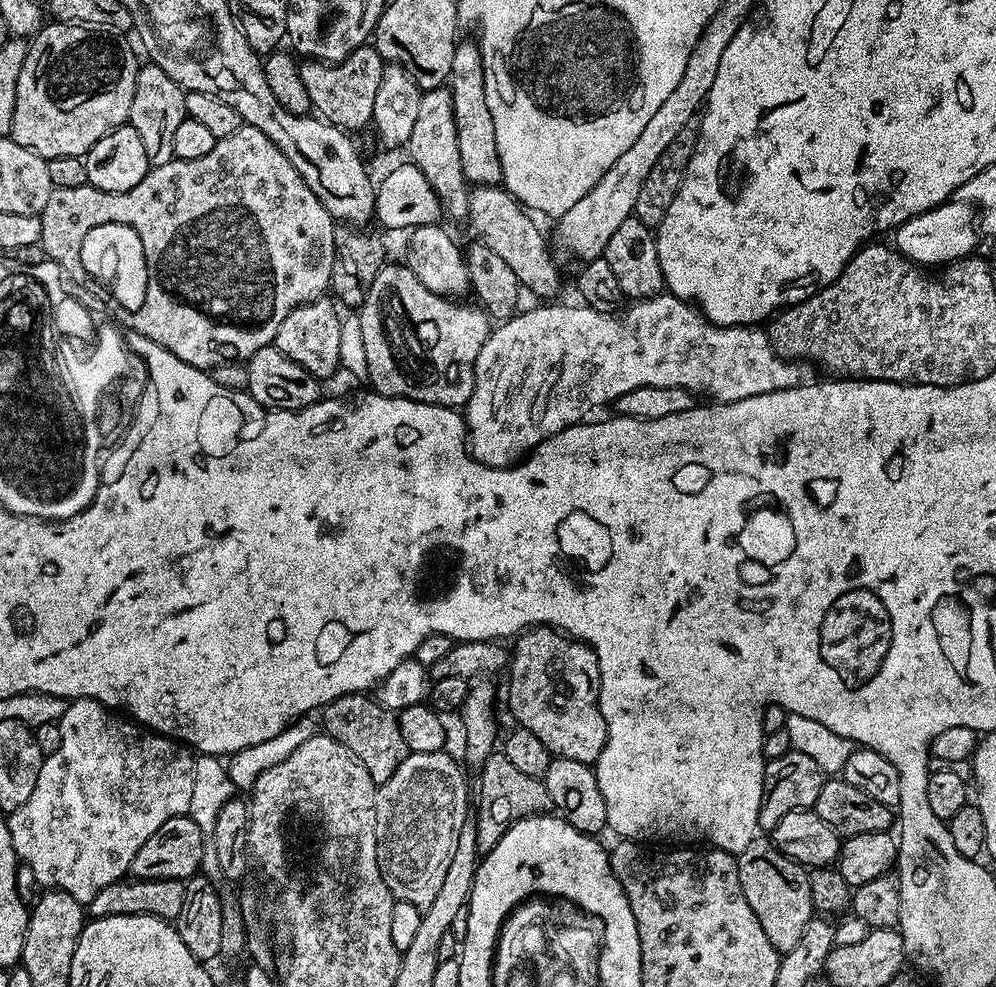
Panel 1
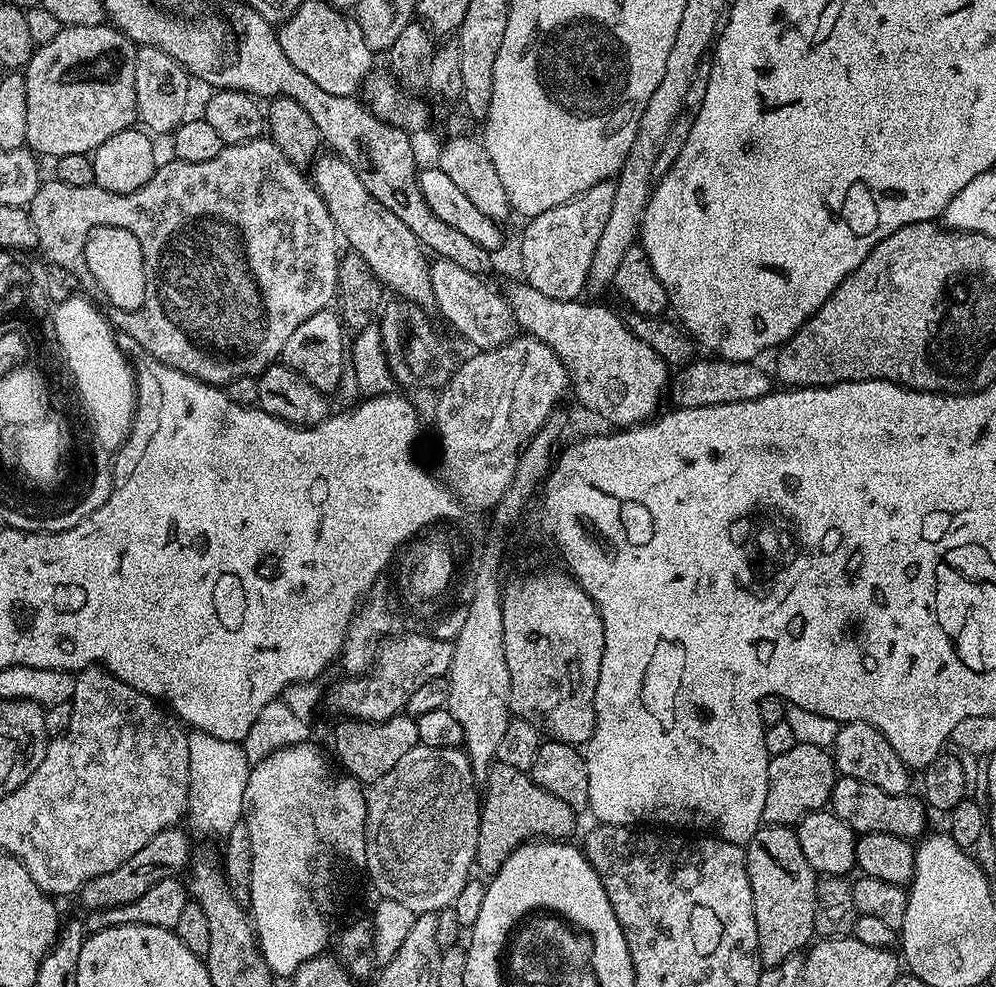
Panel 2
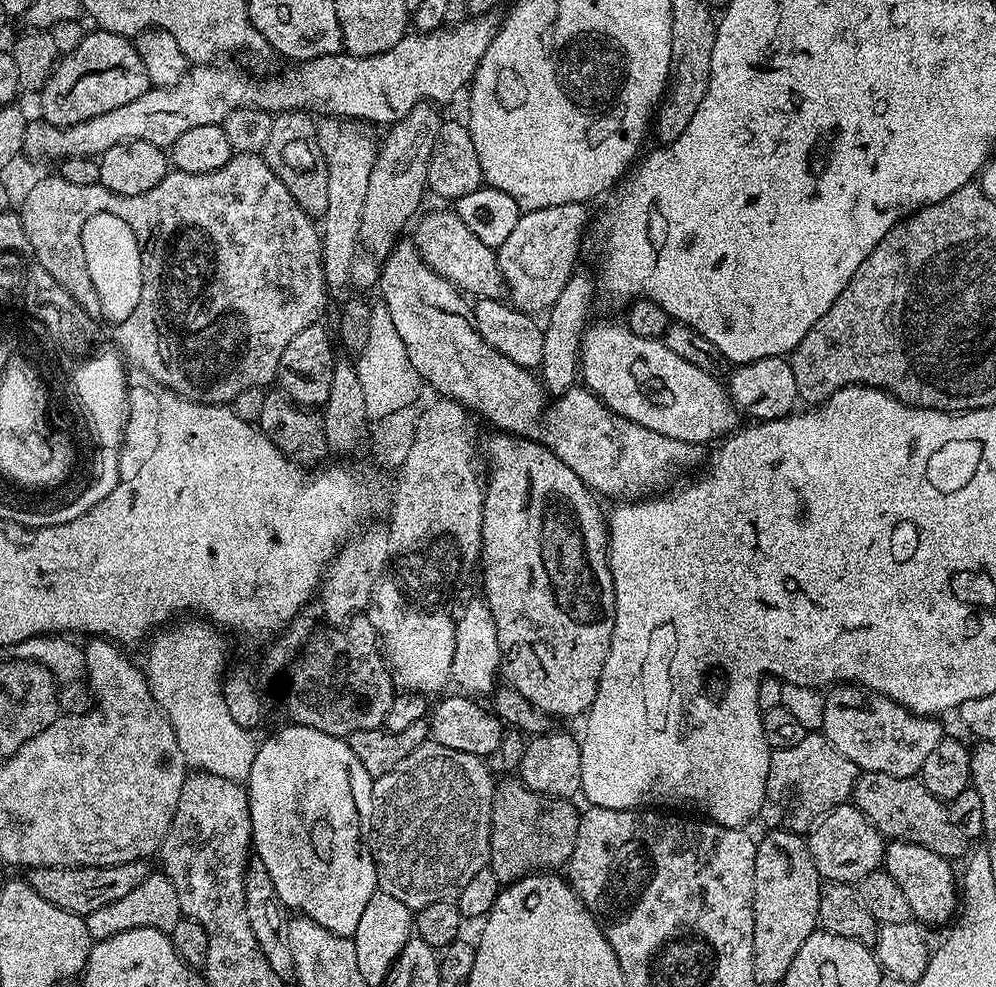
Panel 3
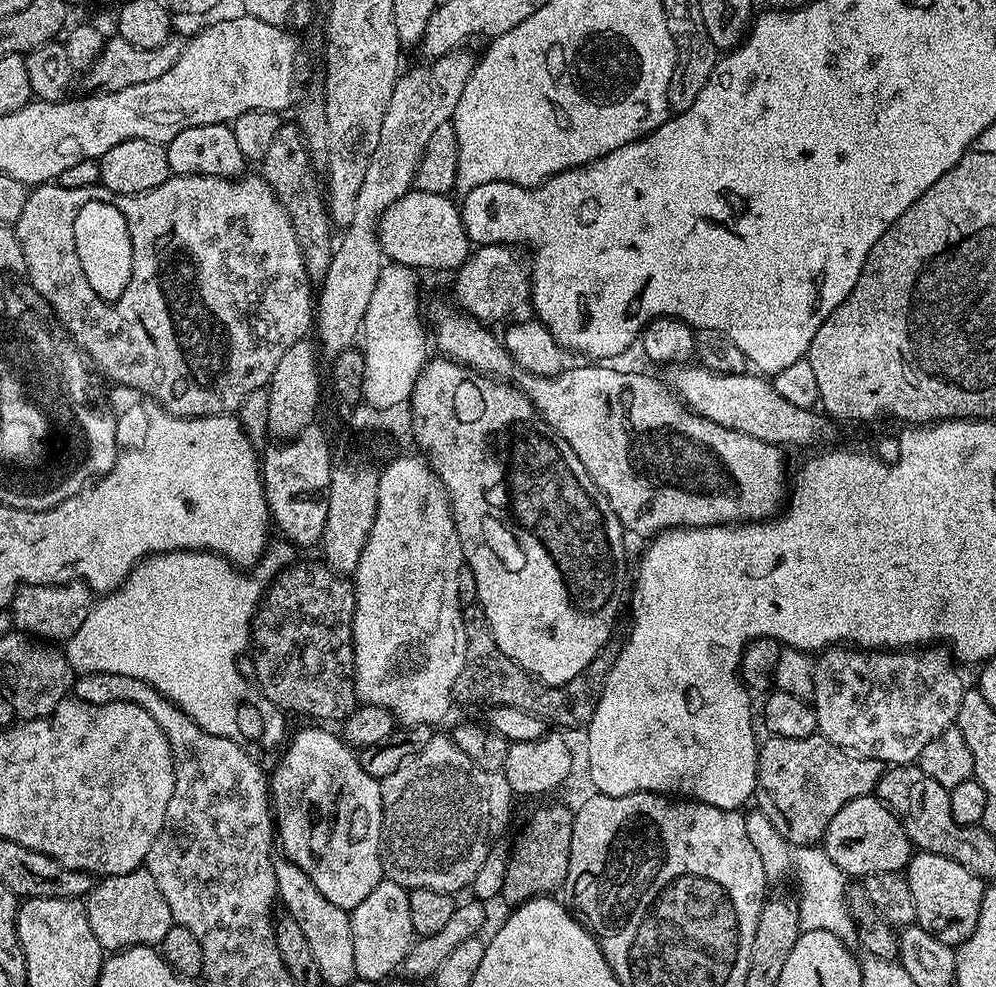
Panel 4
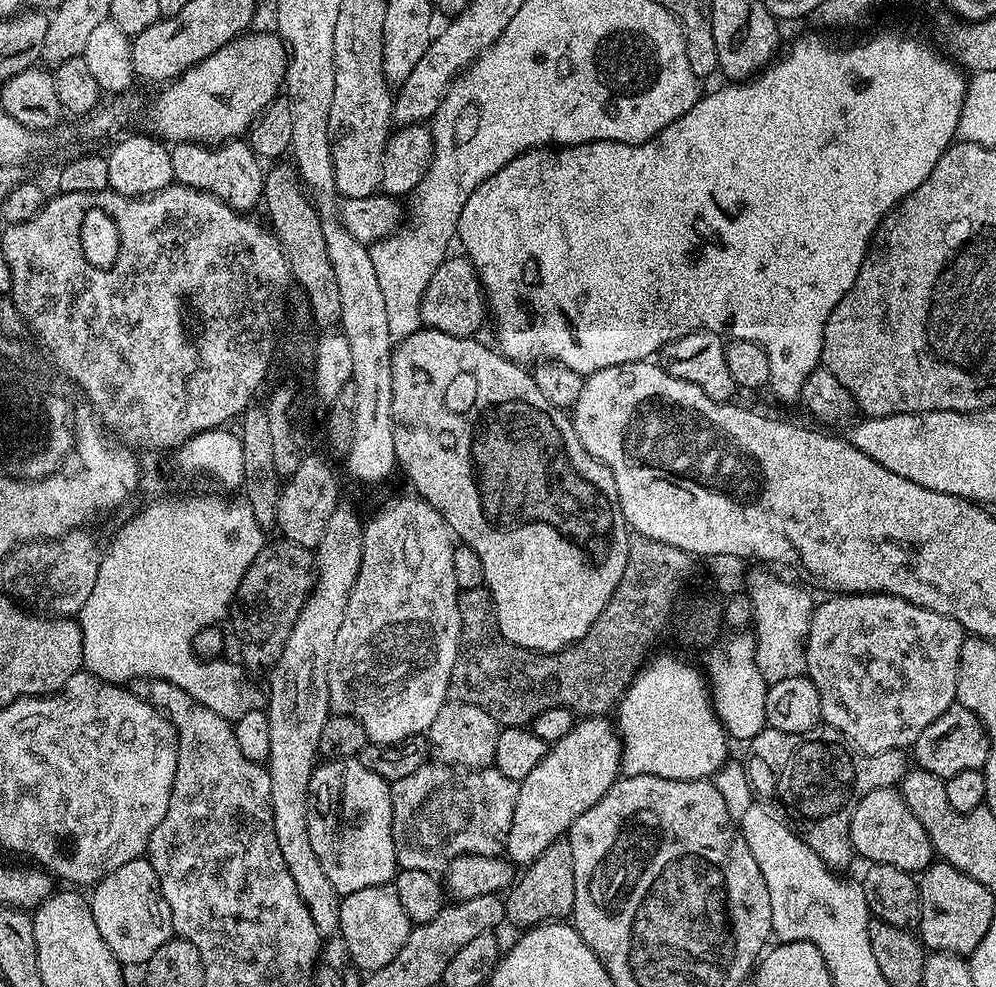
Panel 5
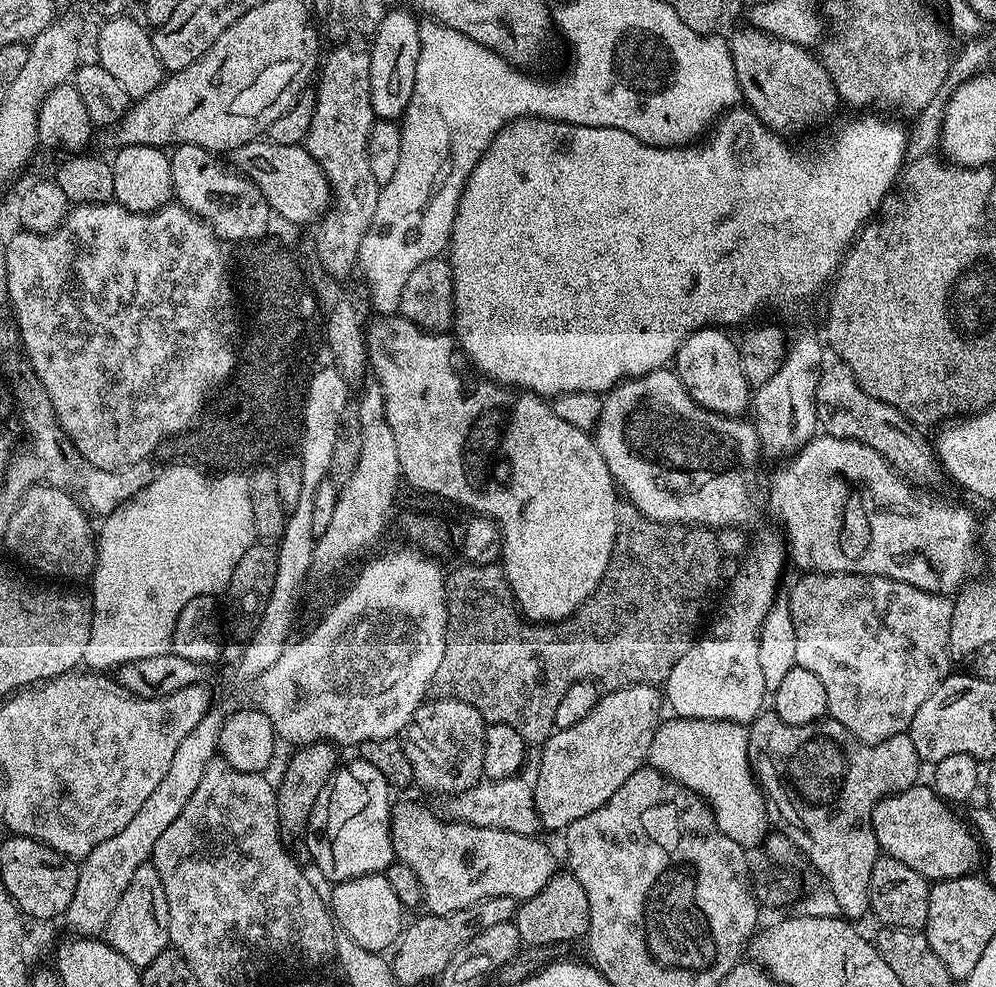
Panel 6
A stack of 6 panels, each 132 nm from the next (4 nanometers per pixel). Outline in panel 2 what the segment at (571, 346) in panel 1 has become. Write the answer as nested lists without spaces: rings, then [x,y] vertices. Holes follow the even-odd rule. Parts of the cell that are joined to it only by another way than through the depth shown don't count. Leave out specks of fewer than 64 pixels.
[[[527,334],[517,335],[516,339],[507,340],[506,343],[497,348],[476,350],[471,354],[473,356],[469,360],[461,359],[459,361],[456,371],[452,373],[452,377],[447,384],[439,389],[437,395],[440,396],[436,400],[436,436],[440,439],[440,469],[438,469],[438,472],[444,483],[452,491],[458,493],[459,496],[464,496],[464,501],[493,508],[502,498],[502,494],[506,494],[506,486],[510,486],[510,482],[514,478],[514,470],[518,466],[521,448],[525,448],[534,438],[534,434],[538,434],[538,430],[543,424],[548,423],[554,412],[552,407],[559,402],[560,395],[564,391],[566,393],[569,391],[570,381],[568,371],[564,368],[562,361],[554,354],[554,350],[550,350],[550,346],[546,346],[541,340],[536,340]]]

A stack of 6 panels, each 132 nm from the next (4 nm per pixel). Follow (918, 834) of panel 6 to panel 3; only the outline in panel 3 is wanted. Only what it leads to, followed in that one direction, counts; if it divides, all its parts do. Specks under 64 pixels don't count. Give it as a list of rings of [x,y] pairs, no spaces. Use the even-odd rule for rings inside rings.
[[[851,802],[840,804],[828,813],[807,833],[806,839],[818,874],[834,884],[859,885],[866,874],[877,871],[884,863],[886,837]]]

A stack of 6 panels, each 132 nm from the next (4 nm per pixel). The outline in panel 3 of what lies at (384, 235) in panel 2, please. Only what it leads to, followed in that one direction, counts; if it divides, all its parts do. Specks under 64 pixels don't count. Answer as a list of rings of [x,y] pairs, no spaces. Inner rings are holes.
[[[397,239],[392,252],[384,259],[378,289],[384,295],[381,296],[382,302],[388,307],[390,319],[394,321],[394,330],[398,330],[398,338],[402,338],[402,346],[406,346],[406,354],[414,370],[418,370],[423,383],[433,393],[450,400],[459,400],[473,413],[481,412],[488,416],[489,422],[497,424],[501,433],[539,440],[558,458],[562,458],[562,462],[566,462],[566,466],[570,466],[570,470],[574,470],[574,474],[578,474],[578,478],[582,478],[582,482],[593,493],[601,497],[647,498],[663,493],[669,487],[668,476],[680,476],[687,468],[699,462],[701,445],[687,444],[667,437],[666,434],[646,430],[646,426],[638,426],[638,422],[630,422],[630,418],[619,416],[607,408],[604,401],[586,387],[573,386],[567,392],[559,393],[553,399],[556,401],[552,408],[544,409],[546,389],[537,373],[518,366],[518,362],[510,362],[506,354],[498,354],[498,350],[490,346],[486,338],[482,338],[474,323],[473,305],[466,299],[465,293],[430,267],[416,248],[415,239],[404,239]]]

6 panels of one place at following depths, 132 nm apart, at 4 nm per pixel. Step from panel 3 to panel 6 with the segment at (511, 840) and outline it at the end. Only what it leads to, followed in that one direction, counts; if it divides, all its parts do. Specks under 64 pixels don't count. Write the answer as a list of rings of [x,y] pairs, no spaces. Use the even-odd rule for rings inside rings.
[[[560,870],[555,876],[538,890],[529,900],[519,901],[514,923],[521,941],[528,946],[557,946],[567,940],[587,937],[590,926],[590,902],[586,898],[586,890],[582,890],[582,882],[574,878],[571,871]]]

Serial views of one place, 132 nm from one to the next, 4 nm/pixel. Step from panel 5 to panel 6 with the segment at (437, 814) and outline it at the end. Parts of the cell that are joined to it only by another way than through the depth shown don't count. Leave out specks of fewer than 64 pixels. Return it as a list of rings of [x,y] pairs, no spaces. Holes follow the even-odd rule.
[[[517,774],[505,780],[488,780],[456,796],[449,796],[443,801],[443,815],[453,822],[536,836],[542,825],[532,793],[534,784],[531,779],[523,780],[522,777],[523,775]]]

